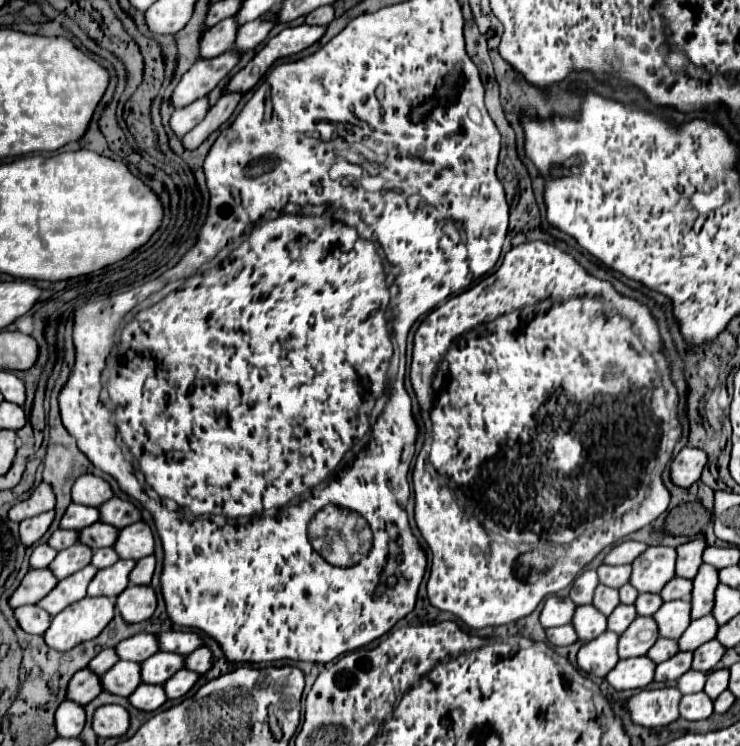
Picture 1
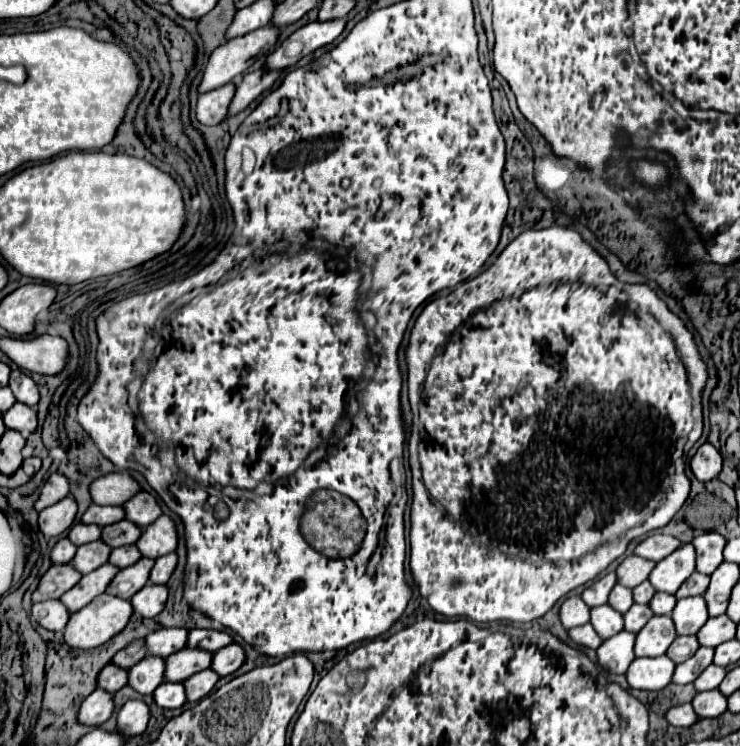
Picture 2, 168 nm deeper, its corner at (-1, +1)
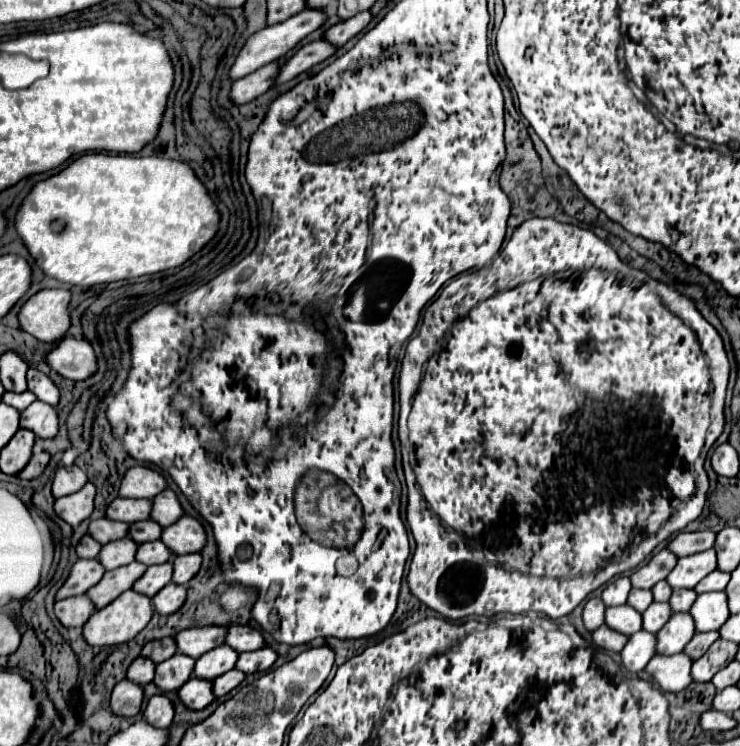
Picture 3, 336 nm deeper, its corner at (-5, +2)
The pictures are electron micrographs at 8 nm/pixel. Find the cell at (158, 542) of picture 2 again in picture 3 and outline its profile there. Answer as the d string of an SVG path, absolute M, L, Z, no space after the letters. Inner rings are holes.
M183 516L175 524L163 528L161 540L175 552L175 554L191 554L201 552L207 544L207 534L203 524L197 518Z

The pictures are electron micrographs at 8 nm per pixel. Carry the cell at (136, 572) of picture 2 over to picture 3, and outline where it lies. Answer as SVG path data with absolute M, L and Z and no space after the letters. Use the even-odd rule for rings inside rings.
M157 564L157 566L149 566L149 570L137 580L135 590L143 592L145 596L155 596L163 586L167 586L173 578L173 564Z

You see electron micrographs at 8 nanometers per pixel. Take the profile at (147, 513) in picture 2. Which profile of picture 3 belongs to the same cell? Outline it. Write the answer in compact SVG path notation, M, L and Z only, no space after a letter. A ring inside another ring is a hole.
M163 490L159 496L153 498L151 518L155 522L159 522L163 528L175 524L183 514L185 512L181 508L181 502L179 502L179 498L177 498L177 494L173 490Z

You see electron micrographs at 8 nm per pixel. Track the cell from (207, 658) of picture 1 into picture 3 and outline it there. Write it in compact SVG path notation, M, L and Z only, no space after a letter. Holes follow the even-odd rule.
M261 648L255 652L245 652L239 654L239 664L237 668L243 670L245 674L255 674L255 672L267 672L277 660L277 652L273 648Z

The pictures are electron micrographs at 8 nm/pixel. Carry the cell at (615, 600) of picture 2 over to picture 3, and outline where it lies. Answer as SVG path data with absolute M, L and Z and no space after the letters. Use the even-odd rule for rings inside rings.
M637 588L631 590L629 600L627 600L627 604L631 604L639 612L645 612L651 602L653 602L653 592L651 590L637 590Z

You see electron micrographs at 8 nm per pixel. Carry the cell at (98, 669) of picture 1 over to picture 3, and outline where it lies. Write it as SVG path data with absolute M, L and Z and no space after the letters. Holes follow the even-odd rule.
M163 638L163 640L153 640L149 644L145 644L141 656L155 660L155 664L171 658L177 652L177 642L173 638Z

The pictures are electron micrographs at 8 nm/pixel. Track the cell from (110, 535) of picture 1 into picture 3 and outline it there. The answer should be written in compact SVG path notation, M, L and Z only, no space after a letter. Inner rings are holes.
M143 520L143 522L131 524L129 536L135 538L135 540L139 540L139 544L143 544L143 542L159 540L161 532L163 532L163 526L159 526L155 520Z

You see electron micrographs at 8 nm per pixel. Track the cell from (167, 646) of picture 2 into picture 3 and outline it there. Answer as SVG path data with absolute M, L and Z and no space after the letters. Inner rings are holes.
M203 626L203 628L183 630L175 636L175 640L179 644L179 652L191 658L199 658L211 648L223 646L225 636L227 636L227 626Z

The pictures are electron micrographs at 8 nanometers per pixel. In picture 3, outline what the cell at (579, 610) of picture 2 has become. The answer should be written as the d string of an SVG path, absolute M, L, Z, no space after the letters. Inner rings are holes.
M591 598L587 604L585 604L585 610L583 610L583 622L587 626L587 630L595 630L599 626L605 624L605 604L601 598Z

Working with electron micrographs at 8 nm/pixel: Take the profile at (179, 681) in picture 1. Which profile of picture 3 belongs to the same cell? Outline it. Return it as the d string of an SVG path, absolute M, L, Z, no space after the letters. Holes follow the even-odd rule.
M237 668L223 674L223 676L219 676L219 678L215 678L215 696L221 698L221 696L229 694L231 690L235 690L243 682L243 678L245 678L245 674L241 670L237 670Z

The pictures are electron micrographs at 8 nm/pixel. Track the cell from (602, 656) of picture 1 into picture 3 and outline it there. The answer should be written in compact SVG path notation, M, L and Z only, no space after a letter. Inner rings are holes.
M635 632L631 636L631 640L627 642L627 648L623 648L621 652L621 660L623 660L623 666L629 670L629 672L641 672L649 660L657 654L657 636L651 634L651 632Z

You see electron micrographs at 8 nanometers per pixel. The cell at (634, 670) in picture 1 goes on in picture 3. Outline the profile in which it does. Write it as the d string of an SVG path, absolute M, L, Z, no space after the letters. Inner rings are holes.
M683 652L673 656L655 656L651 664L647 664L645 672L659 684L661 690L681 692L693 682L691 664L693 658Z

